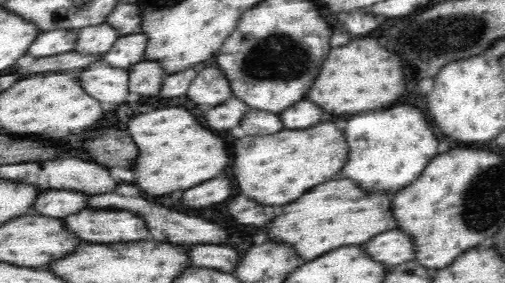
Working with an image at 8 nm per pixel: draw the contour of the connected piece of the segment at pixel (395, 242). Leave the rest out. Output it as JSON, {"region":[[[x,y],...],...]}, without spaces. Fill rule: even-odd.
{"region":[[[396,229],[372,237],[366,245],[362,245],[362,249],[372,261],[382,265],[400,265],[412,259],[410,241]]]}

